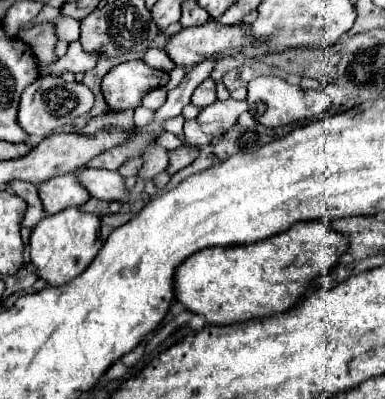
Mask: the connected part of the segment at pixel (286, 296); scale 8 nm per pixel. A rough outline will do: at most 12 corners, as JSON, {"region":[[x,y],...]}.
{"region":[[330,224],[206,248],[174,298],[226,326],[292,308],[346,252]]}

